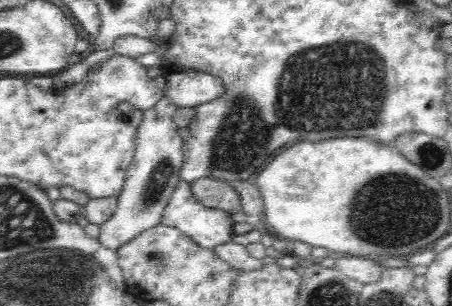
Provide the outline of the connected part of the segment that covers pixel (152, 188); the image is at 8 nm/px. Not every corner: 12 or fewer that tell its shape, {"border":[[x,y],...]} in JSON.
{"border":[[163,94],[137,126],[116,212],[97,239],[118,252],[161,224],[183,139]]}

